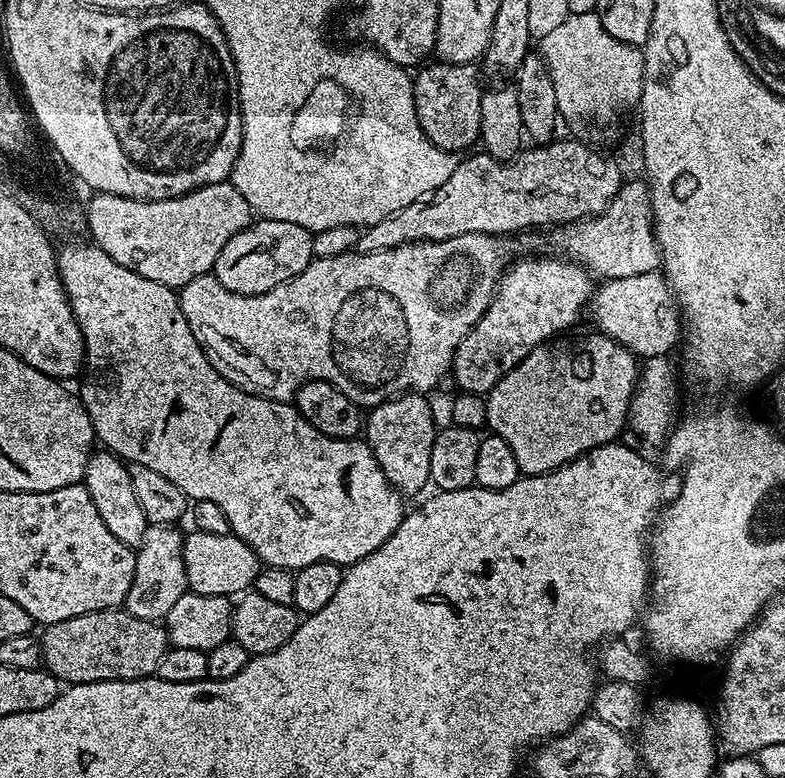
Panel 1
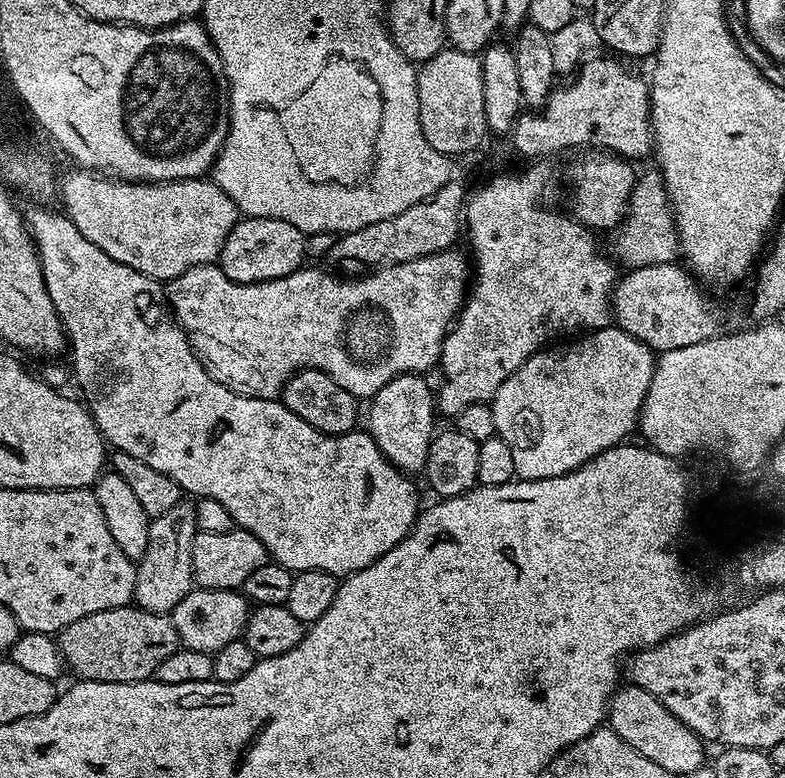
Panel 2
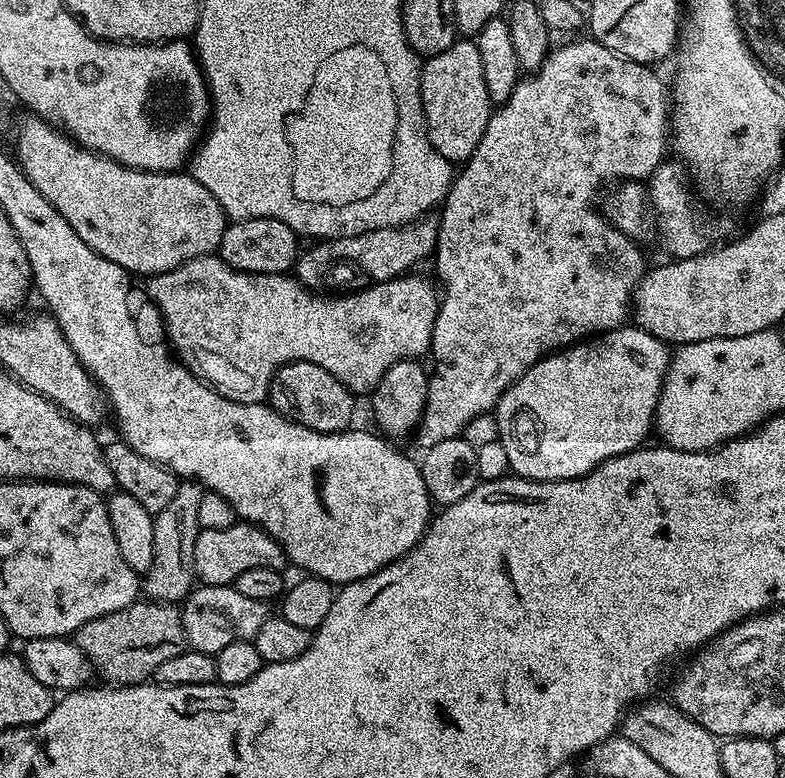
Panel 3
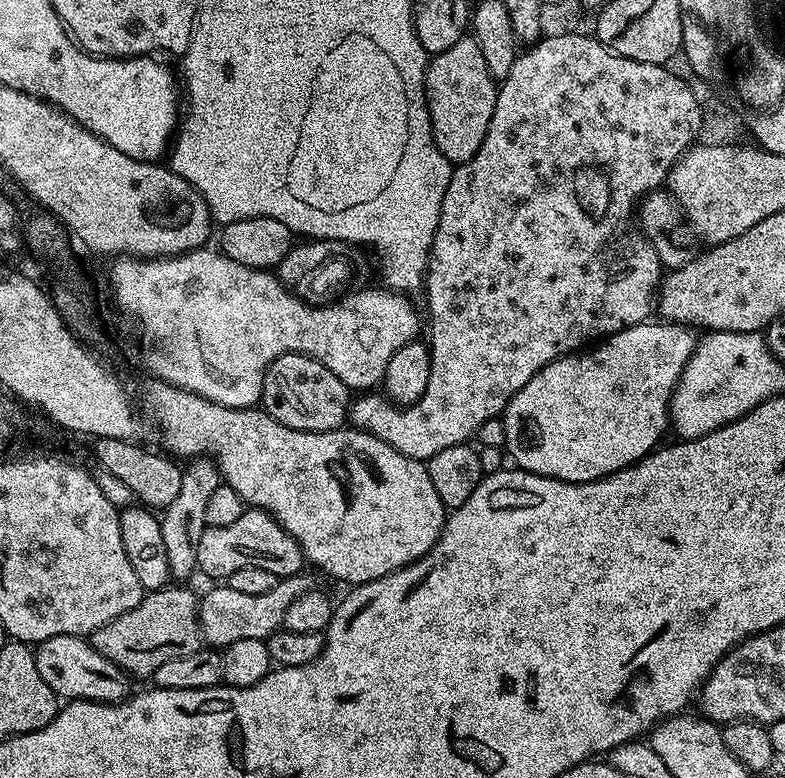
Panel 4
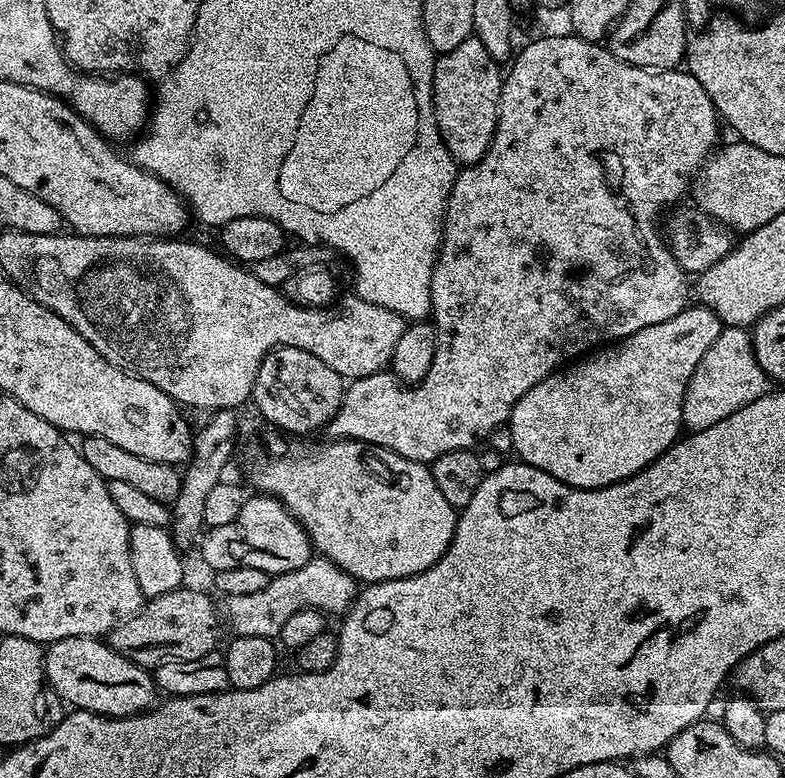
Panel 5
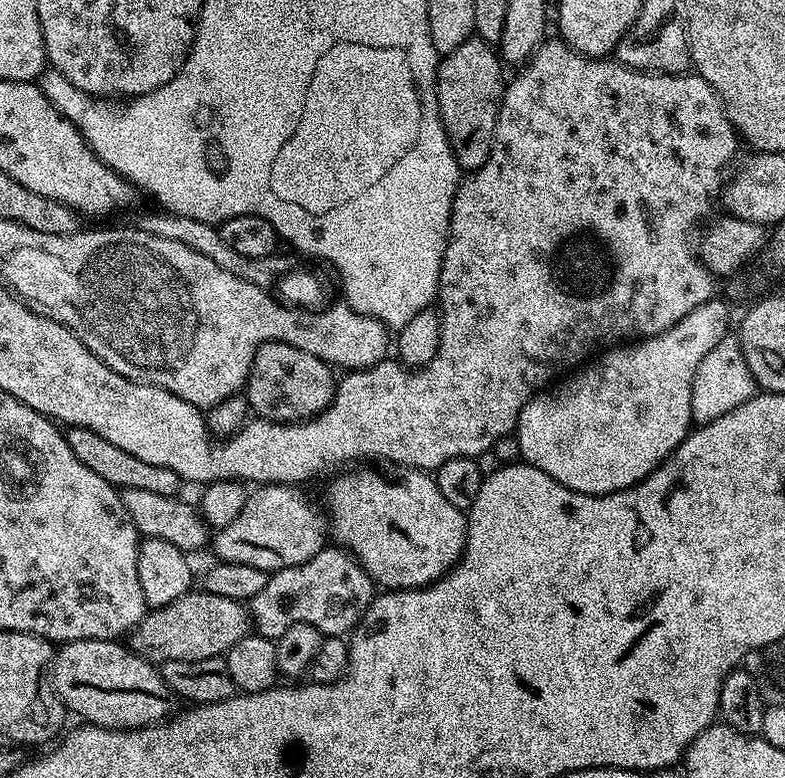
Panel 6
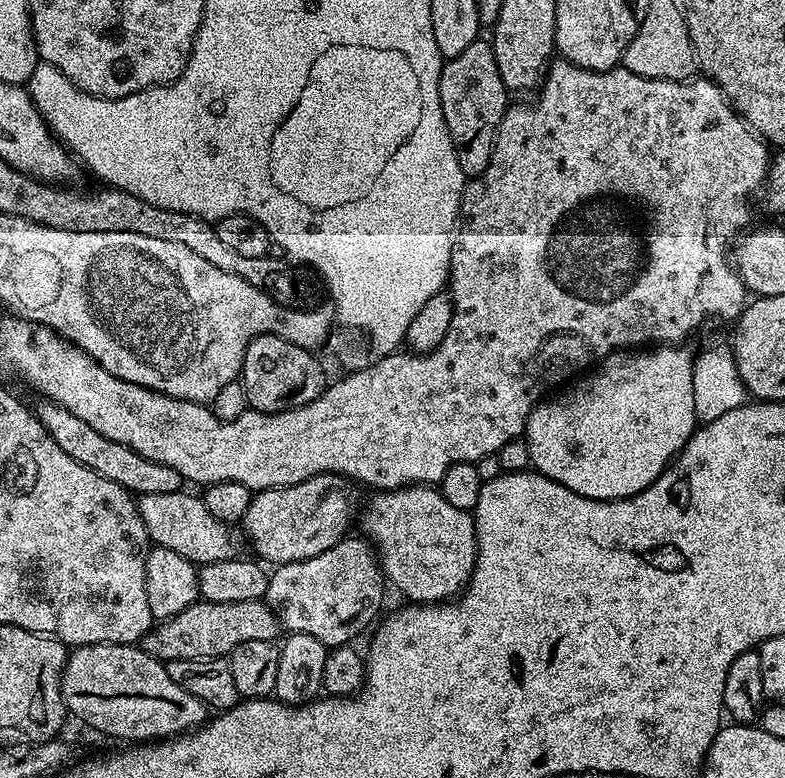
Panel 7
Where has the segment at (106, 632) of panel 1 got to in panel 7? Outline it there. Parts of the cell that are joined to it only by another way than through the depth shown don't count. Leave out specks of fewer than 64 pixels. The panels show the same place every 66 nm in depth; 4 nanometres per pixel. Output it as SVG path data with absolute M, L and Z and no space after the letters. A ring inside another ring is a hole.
M201 598L195 604L186 606L186 610L182 610L182 614L174 614L174 618L159 621L144 635L142 647L146 654L152 655L163 662L170 660L201 660L211 656L224 658L242 642L275 641L277 639L276 635L281 635L281 632L280 620L268 609L264 600L255 600L254 602L210 602Z

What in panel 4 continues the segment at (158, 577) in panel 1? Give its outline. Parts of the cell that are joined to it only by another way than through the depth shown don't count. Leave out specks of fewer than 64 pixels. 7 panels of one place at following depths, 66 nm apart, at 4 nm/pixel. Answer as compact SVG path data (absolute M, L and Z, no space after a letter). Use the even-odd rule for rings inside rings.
M192 458L183 465L182 487L178 489L178 498L170 506L162 509L159 517L162 530L162 542L166 545L166 562L170 562L171 579L184 582L191 572L197 571L198 538L202 538L206 527L206 498L213 490L218 490L222 482L219 468L208 458Z

